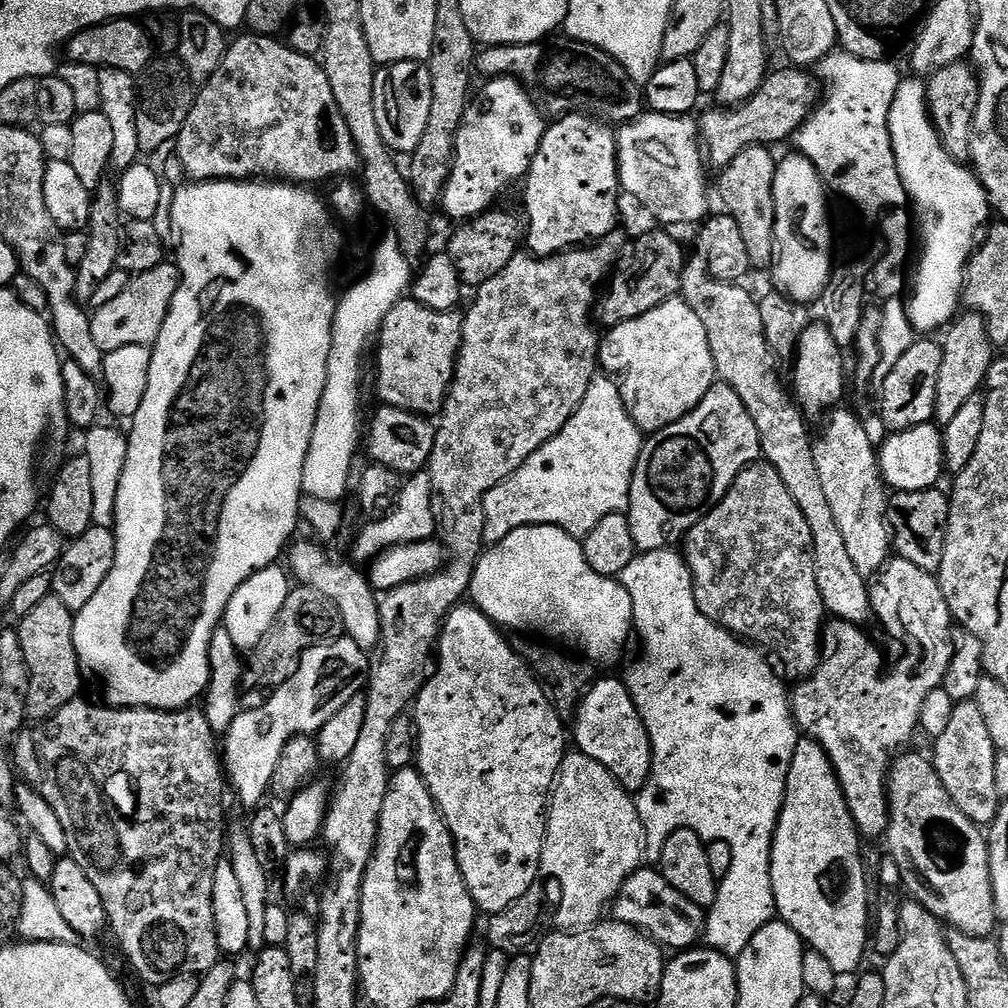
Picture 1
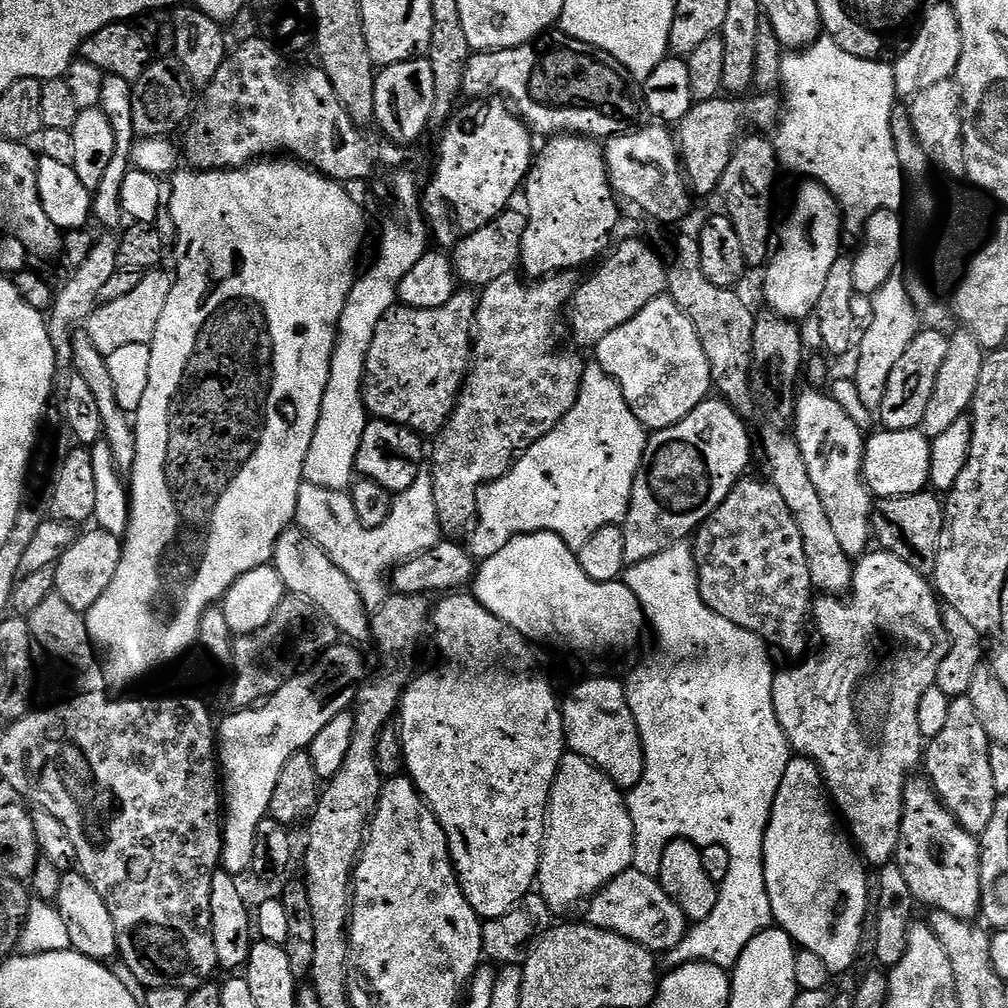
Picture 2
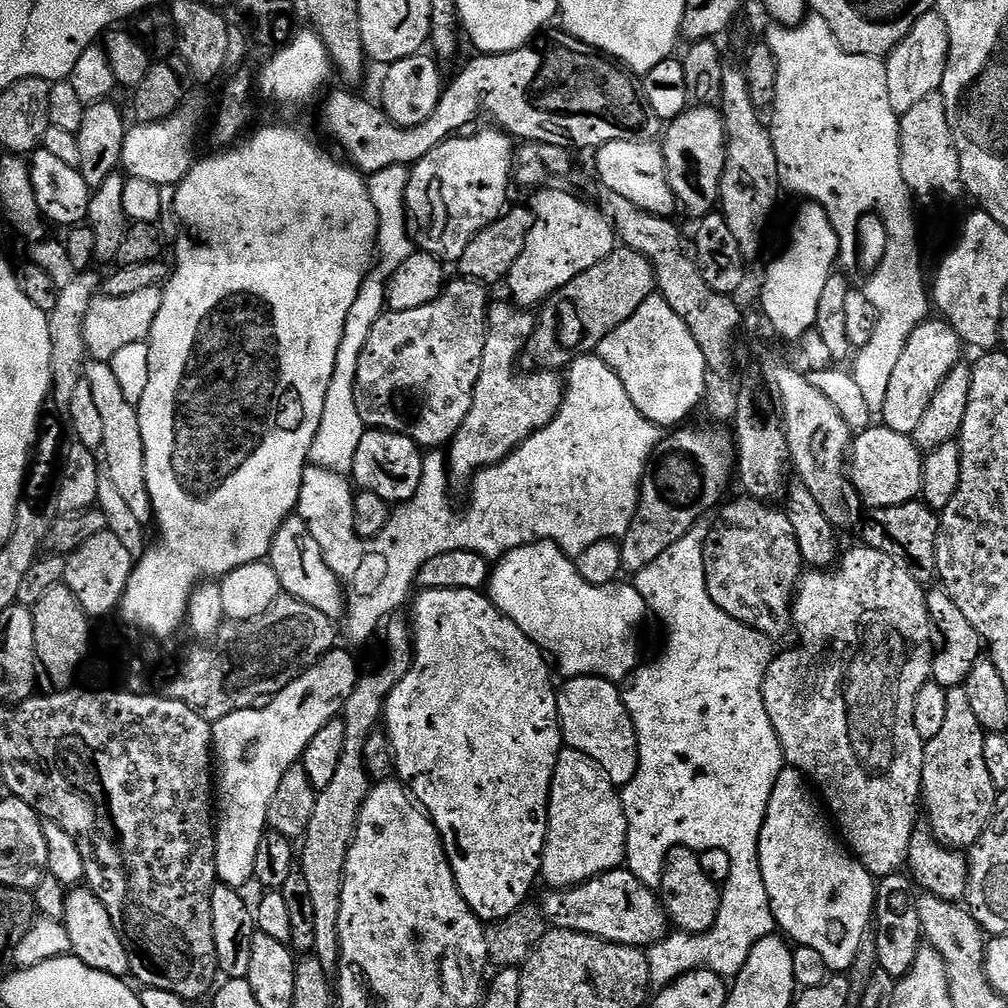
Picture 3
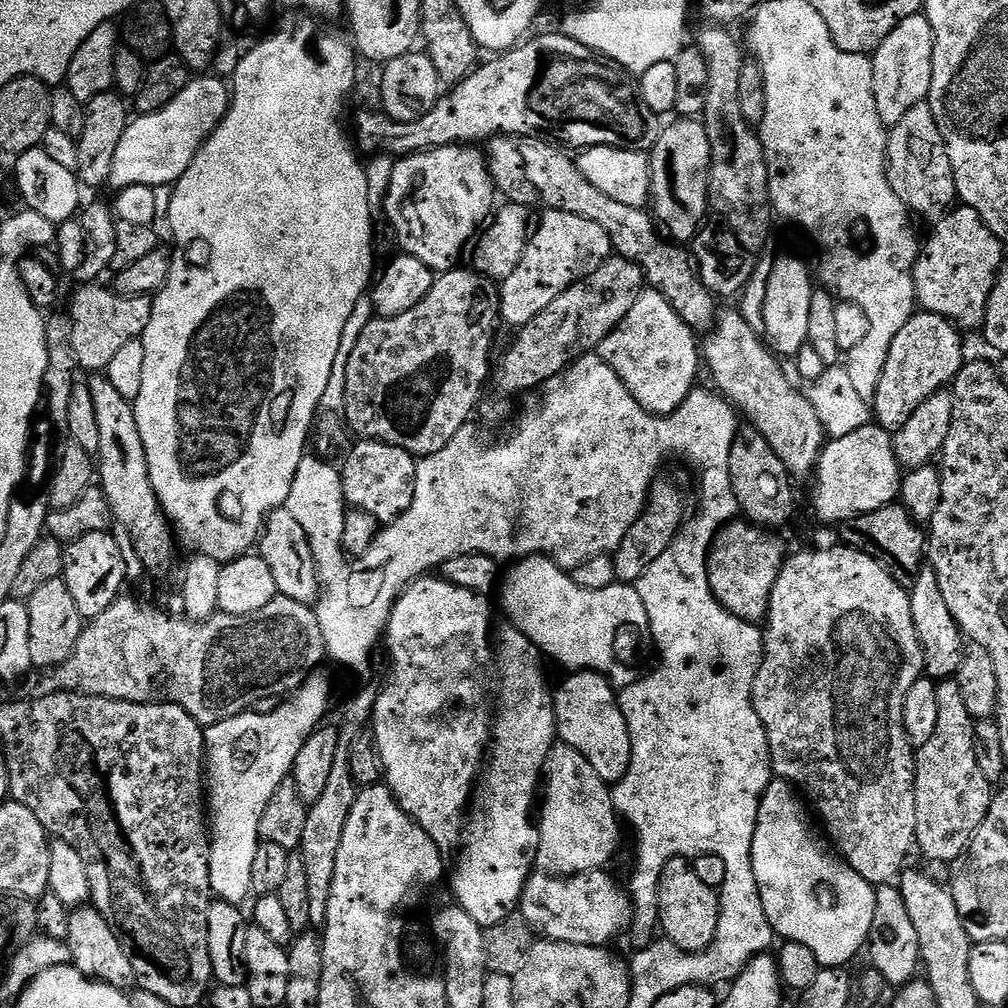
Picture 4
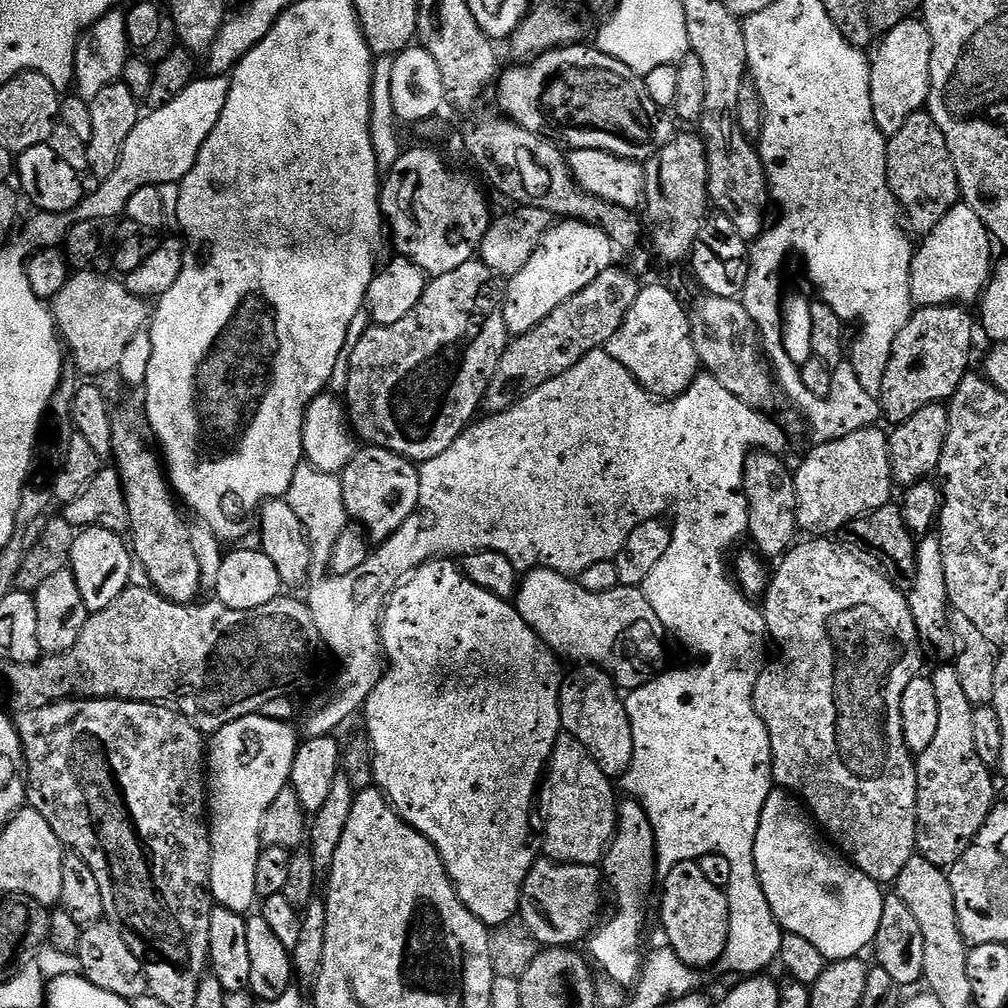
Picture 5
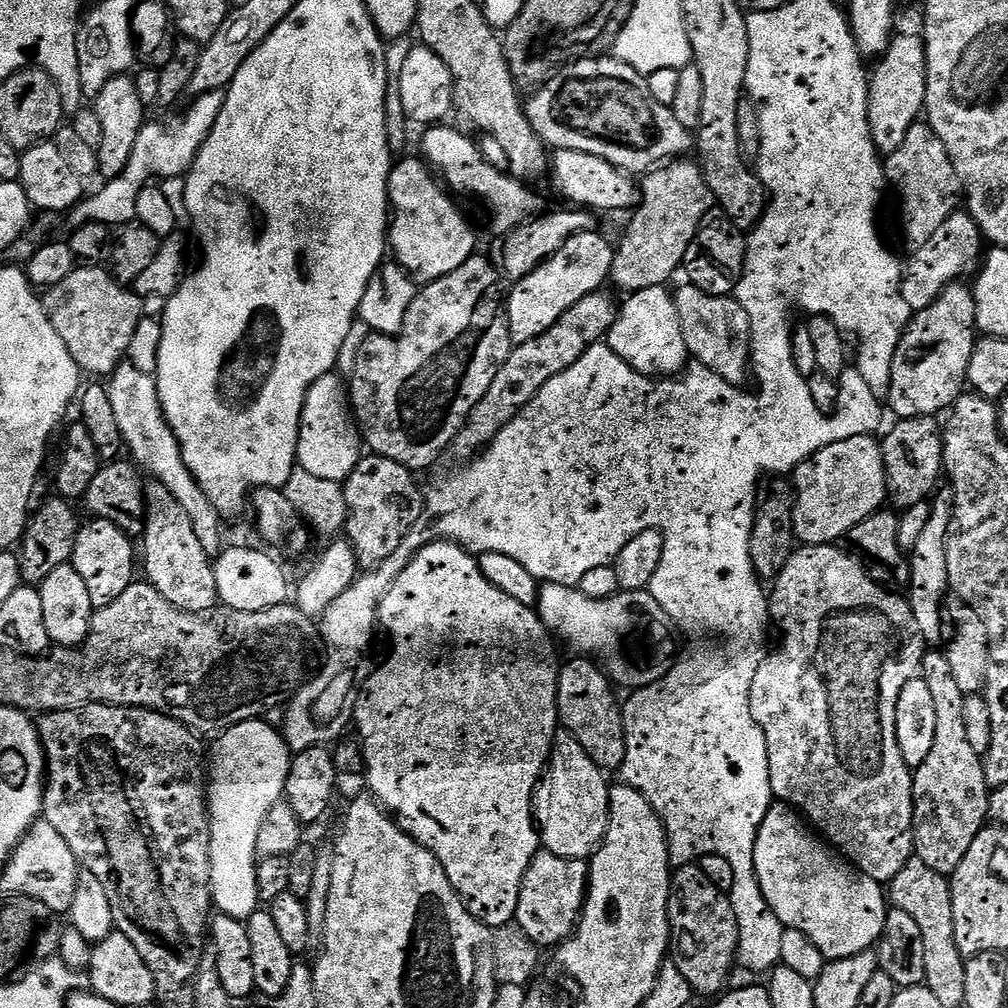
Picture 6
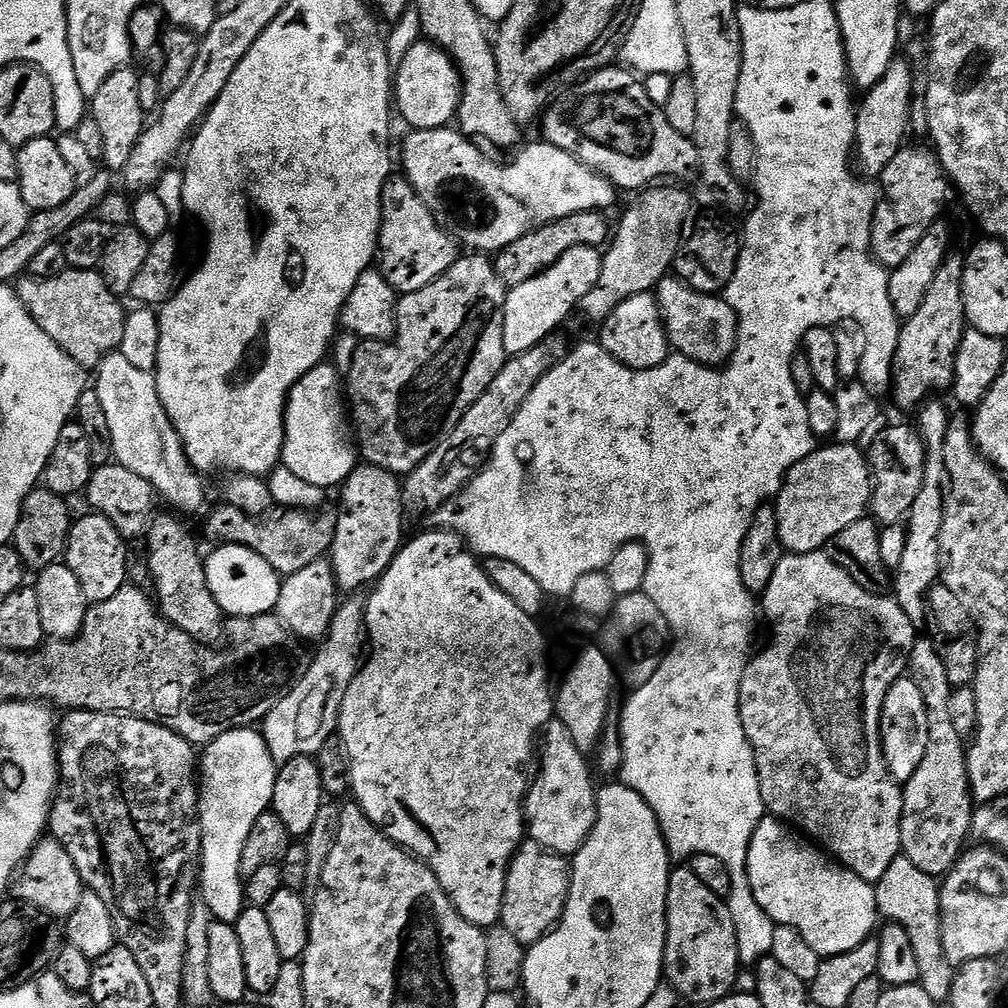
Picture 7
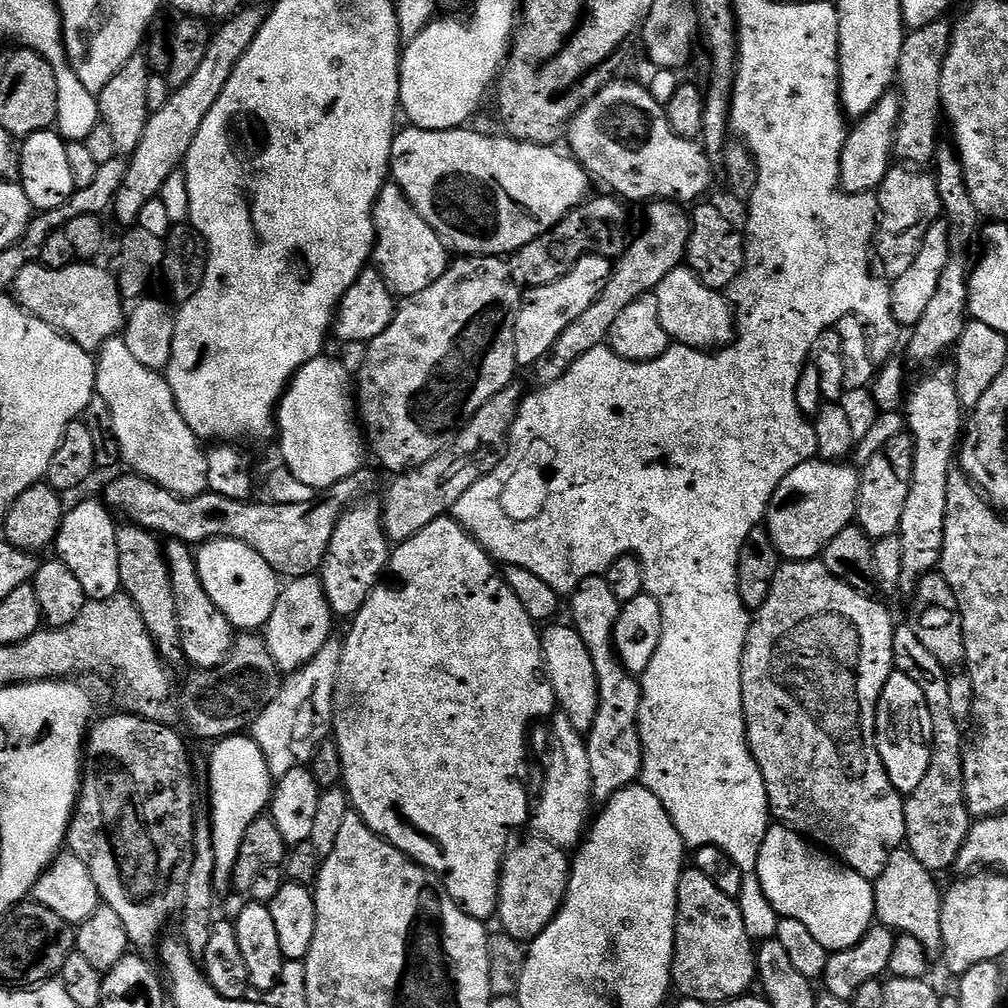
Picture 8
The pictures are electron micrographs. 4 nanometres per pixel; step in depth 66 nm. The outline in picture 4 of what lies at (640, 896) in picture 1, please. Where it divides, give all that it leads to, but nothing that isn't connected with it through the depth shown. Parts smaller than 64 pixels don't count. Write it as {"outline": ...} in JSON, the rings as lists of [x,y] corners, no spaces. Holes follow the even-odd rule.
{"outline":[[[543,870],[533,871],[532,875],[528,877],[526,886],[524,887],[524,893],[520,899],[520,907],[518,909],[519,915],[523,916],[524,921],[531,926],[533,933],[537,937],[545,940],[557,940],[558,942],[574,942],[578,946],[590,946],[591,948],[603,948],[611,945],[611,940],[616,940],[628,927],[632,924],[632,912],[634,913],[634,905],[629,889],[624,888],[611,876],[611,871],[601,870],[598,872],[583,872],[582,874],[574,874],[573,876],[552,876],[549,872]]]}

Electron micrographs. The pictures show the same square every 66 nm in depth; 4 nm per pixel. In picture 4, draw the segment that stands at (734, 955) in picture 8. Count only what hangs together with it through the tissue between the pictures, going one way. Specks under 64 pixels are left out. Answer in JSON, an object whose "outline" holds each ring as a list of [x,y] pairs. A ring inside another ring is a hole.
{"outline":[[[675,856],[662,870],[660,879],[660,906],[658,909],[663,935],[683,950],[683,952],[701,952],[716,940],[720,922],[720,893],[706,886],[694,870],[692,860],[686,856]]]}

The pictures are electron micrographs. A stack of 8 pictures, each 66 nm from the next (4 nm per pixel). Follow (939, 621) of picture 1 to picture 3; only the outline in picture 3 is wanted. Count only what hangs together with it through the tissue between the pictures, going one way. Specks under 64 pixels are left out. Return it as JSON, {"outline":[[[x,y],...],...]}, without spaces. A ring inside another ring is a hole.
{"outline":[[[859,547],[850,549],[848,556],[841,555],[831,570],[808,570],[801,575],[792,602],[792,628],[794,636],[796,632],[796,645],[786,649],[781,656],[780,653],[773,655],[766,670],[766,678],[762,682],[762,698],[766,702],[766,714],[770,714],[770,722],[784,751],[785,765],[796,768],[811,781],[822,800],[824,795],[823,803],[843,843],[872,877],[879,878],[895,876],[905,867],[910,838],[918,827],[916,808],[918,812],[918,805],[922,800],[920,787],[926,742],[920,737],[918,730],[914,730],[914,698],[918,698],[918,690],[922,690],[922,686],[926,686],[932,679],[932,659],[936,657],[937,645],[934,643],[934,629],[928,613],[925,585],[910,578],[910,574],[906,574],[906,570],[902,570],[902,566],[898,566],[898,562],[894,562],[894,558],[890,558],[882,550]]]}

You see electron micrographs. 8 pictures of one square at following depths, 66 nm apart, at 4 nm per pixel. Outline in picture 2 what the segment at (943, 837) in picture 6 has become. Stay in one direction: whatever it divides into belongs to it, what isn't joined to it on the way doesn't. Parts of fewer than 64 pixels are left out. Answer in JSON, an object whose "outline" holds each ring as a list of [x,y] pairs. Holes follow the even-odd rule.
{"outline":[[[967,695],[950,699],[946,726],[934,739],[927,741],[922,753],[922,768],[944,809],[966,831],[983,834],[986,826],[990,826],[990,818],[994,818],[998,797],[990,771],[990,741]]]}

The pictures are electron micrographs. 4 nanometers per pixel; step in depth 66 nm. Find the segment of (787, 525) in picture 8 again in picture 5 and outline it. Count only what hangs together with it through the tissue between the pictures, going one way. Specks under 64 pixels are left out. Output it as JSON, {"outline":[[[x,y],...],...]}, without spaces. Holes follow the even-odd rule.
{"outline":[[[880,426],[858,430],[857,433],[847,434],[846,437],[834,441],[817,443],[812,453],[800,464],[800,469],[795,469],[797,507],[796,527],[801,533],[812,538],[828,538],[839,530],[847,529],[851,520],[865,516],[868,512],[878,510],[883,504],[893,499],[892,467],[888,453],[889,433],[883,432]]]}

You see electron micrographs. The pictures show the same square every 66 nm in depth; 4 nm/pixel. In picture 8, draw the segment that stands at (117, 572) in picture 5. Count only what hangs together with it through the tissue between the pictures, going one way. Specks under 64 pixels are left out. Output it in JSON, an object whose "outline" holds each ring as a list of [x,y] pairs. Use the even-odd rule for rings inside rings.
{"outline":[[[84,500],[67,509],[54,545],[55,555],[78,578],[88,600],[105,600],[121,591],[118,574],[117,521],[107,504],[96,500]]]}

